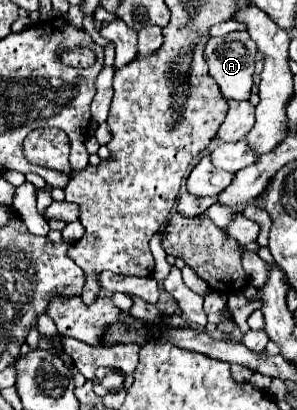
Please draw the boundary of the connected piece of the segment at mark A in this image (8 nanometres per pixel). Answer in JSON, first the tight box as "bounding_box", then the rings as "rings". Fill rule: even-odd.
{"bounding_box":[204,31,256,101],"rings":[[[234,31],[224,37],[212,37],[204,47],[204,57],[210,67],[208,75],[218,83],[218,89],[226,99],[246,101],[250,97],[256,63],[256,43],[250,39],[250,35],[246,35],[246,31]]]}

